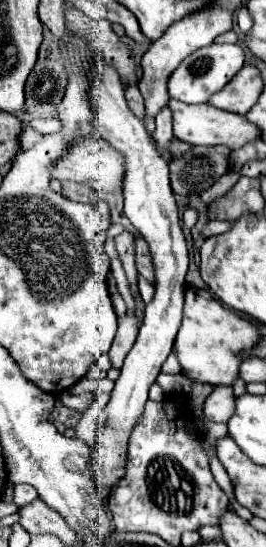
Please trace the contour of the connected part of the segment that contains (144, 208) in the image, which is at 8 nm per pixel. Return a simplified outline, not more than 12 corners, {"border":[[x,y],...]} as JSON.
{"border":[[93,73],[97,137],[125,155],[125,215],[151,247],[155,297],[98,419],[101,493],[181,325],[189,265],[169,167],[125,101]]}

